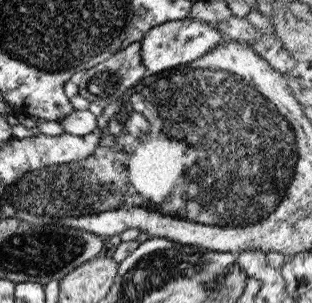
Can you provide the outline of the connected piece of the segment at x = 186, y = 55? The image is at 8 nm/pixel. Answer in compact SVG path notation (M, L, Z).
M192 19L172 20L168 23L158 24L144 32L140 40L140 57L144 70L149 75L168 72L180 65L188 64L192 60L210 52L216 44L226 42L224 36L214 29L213 24L202 23Z

